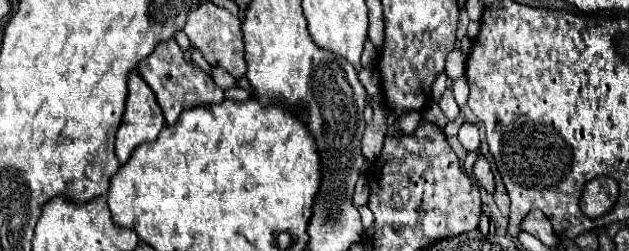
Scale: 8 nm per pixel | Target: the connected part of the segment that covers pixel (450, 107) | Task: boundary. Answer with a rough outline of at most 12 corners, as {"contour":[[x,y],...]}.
{"contour":[[450,88],[438,100],[440,110],[450,122],[456,120],[460,108]]}

